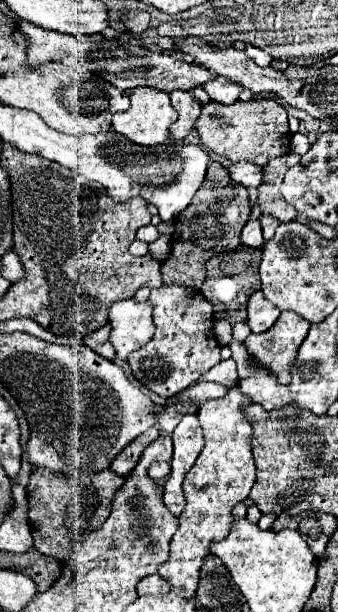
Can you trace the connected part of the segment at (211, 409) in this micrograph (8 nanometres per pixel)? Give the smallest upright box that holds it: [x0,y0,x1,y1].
[158,388,256,588]

